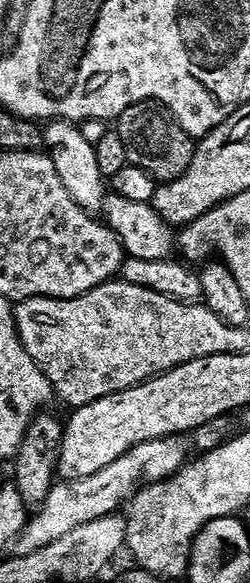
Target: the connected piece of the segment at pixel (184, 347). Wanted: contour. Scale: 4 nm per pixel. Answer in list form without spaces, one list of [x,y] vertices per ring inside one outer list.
[[[111,282],[101,284],[99,288],[94,288],[88,294],[77,296],[71,300],[53,300],[52,298],[36,298],[35,300],[24,300],[17,305],[16,315],[18,318],[18,333],[22,339],[22,345],[28,350],[28,354],[40,366],[40,370],[48,378],[48,382],[53,386],[57,399],[63,400],[66,404],[71,404],[71,409],[77,410],[96,402],[100,398],[108,398],[120,390],[128,390],[132,386],[142,384],[145,380],[151,380],[154,376],[161,376],[164,372],[170,372],[176,366],[187,364],[197,360],[206,351],[206,343],[214,336],[214,331],[220,328],[220,321],[216,314],[209,311],[201,303],[181,304],[164,294],[156,294],[156,290],[148,290],[144,286],[132,286],[125,282]]]

